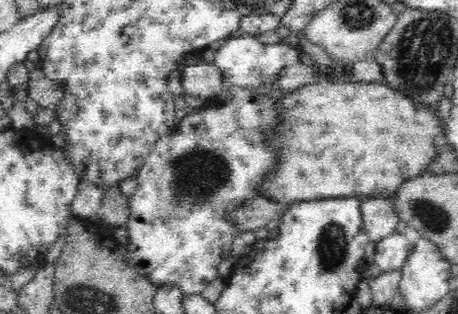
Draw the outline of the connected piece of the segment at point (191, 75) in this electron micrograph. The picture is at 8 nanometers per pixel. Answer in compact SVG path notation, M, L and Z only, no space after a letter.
M214 63L181 67L181 72L183 97L203 98L209 102L221 94L223 76Z

